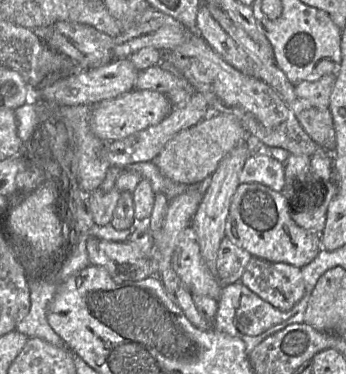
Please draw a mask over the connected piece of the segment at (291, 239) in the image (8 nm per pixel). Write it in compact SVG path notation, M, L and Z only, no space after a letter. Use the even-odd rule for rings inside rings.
M255 182L238 185L231 199L225 235L253 257L298 268L312 262L322 249L319 233L305 230L292 220L285 195Z

